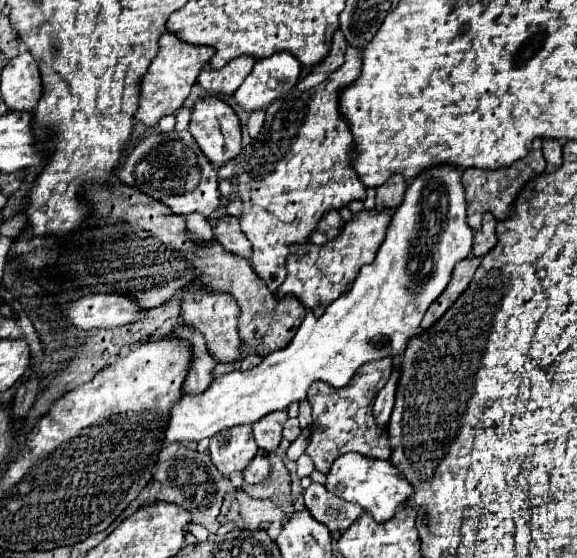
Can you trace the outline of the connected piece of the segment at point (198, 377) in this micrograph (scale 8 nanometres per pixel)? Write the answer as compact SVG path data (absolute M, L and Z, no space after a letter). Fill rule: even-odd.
M179 324L173 330L173 334L187 340L193 348L193 364L183 382L183 394L193 394L193 396L203 394L213 382L213 368L217 366L215 356L211 356L211 352L207 350L207 344L205 344L205 338L201 332L187 328L185 324Z

